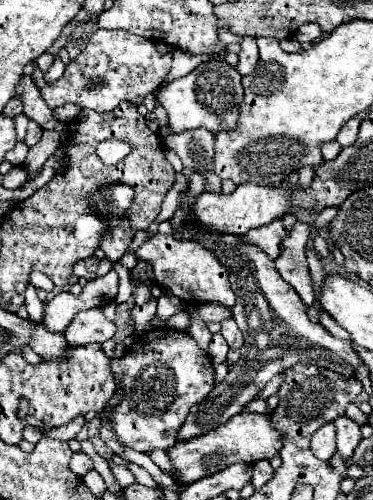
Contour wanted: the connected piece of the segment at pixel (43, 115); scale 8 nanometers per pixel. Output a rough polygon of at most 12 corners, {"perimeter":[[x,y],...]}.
{"perimeter":[[23,76],[17,94],[23,112],[43,130],[57,128],[59,120],[41,98],[31,76]]}

